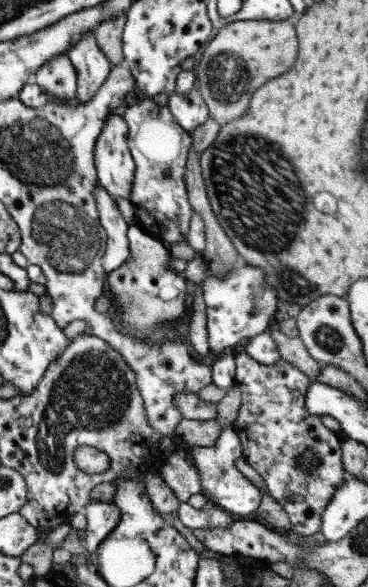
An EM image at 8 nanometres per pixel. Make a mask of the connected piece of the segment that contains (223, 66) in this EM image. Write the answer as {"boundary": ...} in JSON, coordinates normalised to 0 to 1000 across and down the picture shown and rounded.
{"boundary":[[[793,31],[774,36],[726,36],[712,41],[698,34],[641,36],[582,53],[568,70],[552,77],[533,95],[530,148],[543,169],[563,182],[565,198],[595,215],[666,194],[666,191],[655,191],[655,167],[666,167],[666,164],[677,167],[731,133],[747,133],[791,116],[791,109],[807,95],[807,61],[802,61],[791,37],[796,37]]]}

